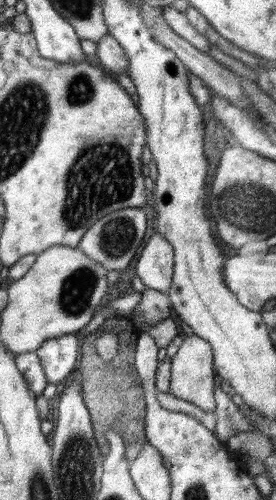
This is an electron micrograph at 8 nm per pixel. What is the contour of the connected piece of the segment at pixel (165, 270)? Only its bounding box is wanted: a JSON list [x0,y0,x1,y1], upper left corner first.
[135,232,174,294]

